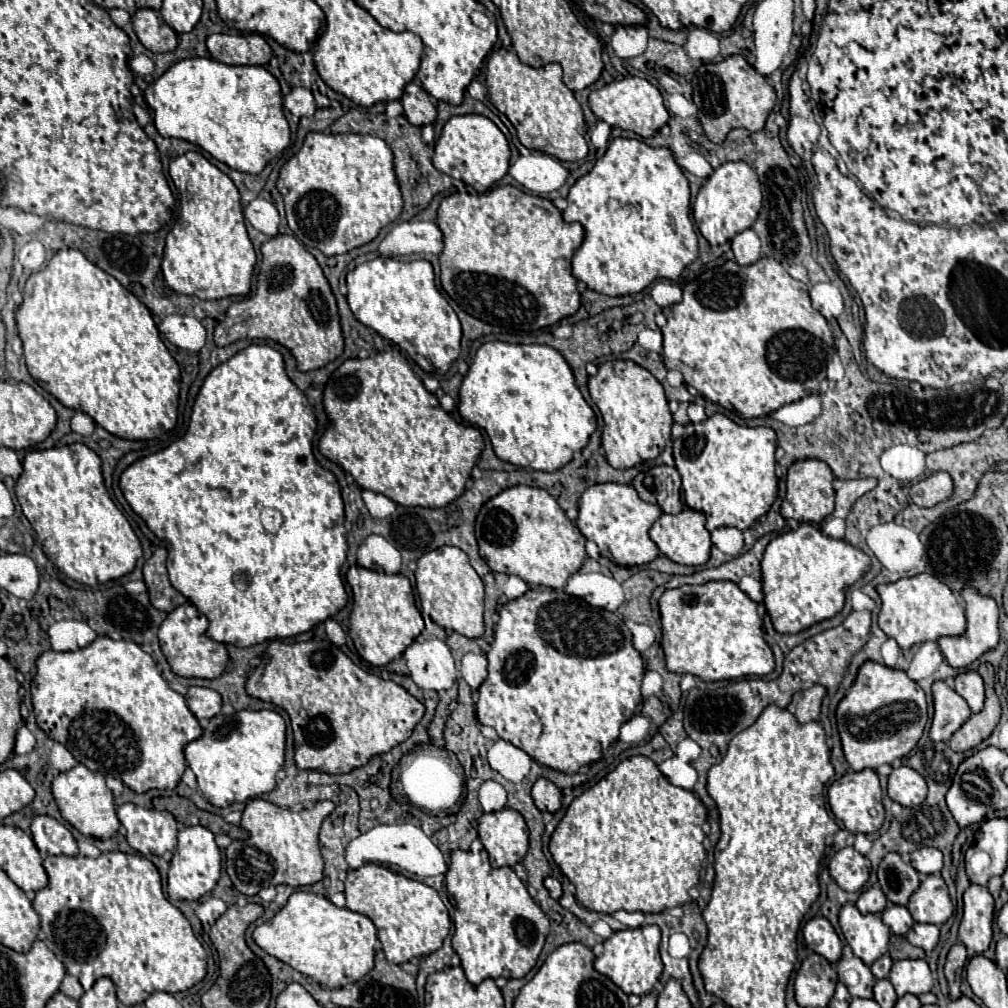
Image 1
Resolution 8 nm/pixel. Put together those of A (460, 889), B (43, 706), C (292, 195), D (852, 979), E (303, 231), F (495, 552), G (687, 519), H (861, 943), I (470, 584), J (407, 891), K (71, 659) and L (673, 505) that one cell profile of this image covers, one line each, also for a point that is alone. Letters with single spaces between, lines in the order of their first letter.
A
B K
C E
D
F
G
H
I
J
L

